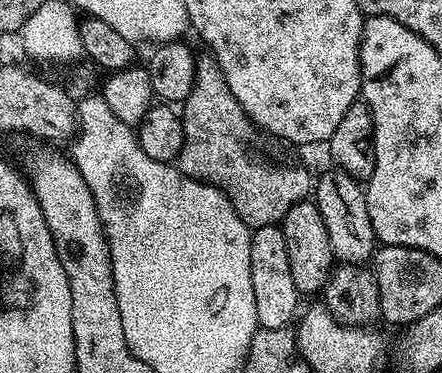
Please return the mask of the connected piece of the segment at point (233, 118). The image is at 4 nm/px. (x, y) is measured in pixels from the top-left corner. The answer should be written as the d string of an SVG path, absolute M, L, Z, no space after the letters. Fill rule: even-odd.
M201 53L196 59L196 75L192 92L184 99L179 111L184 143L180 149L178 169L188 178L197 178L208 186L221 190L230 200L234 212L249 228L274 226L283 222L294 204L305 201L313 193L314 178L300 166L275 166L259 162L248 155L246 147L232 130L249 129L248 117L234 100L222 68L218 68L211 53Z

